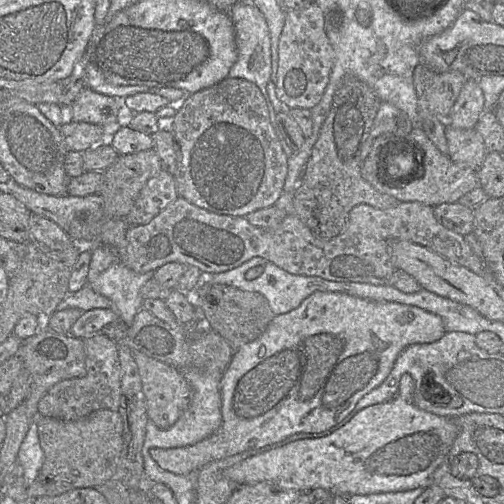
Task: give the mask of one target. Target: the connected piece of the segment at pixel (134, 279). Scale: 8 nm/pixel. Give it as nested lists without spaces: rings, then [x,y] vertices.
[[[116,261],[87,285],[110,299],[118,316],[130,327],[136,314],[143,308],[141,289],[154,277],[155,271],[137,273]]]

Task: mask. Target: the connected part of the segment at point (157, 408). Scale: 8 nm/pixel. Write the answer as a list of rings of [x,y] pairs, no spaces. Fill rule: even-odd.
[[[132,349],[132,356],[139,369],[149,421],[160,429],[170,428],[190,405],[191,387],[188,381],[181,370],[151,358],[137,349]]]

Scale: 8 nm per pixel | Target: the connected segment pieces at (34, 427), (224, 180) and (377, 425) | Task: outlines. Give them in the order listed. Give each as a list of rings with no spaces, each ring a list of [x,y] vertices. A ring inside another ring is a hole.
[[[38,417],[32,419],[29,430],[19,448],[17,462],[23,468],[26,486],[30,486],[38,476],[44,462],[44,452],[38,435]]]
[[[228,77],[212,87],[188,95],[174,120],[172,133],[181,148],[181,160],[174,173],[180,197],[208,211],[238,217],[276,203],[283,193],[288,156],[282,148],[275,125],[271,123],[261,90],[254,83]]]
[[[405,373],[401,376],[399,391],[394,399],[362,409],[345,426],[326,437],[295,441],[249,457],[227,468],[224,476],[239,486],[271,482],[301,493],[322,488],[333,495],[344,497],[432,486],[433,473],[449,453],[458,429],[453,418],[438,416],[416,407],[413,403],[413,394],[414,380],[410,374]]]

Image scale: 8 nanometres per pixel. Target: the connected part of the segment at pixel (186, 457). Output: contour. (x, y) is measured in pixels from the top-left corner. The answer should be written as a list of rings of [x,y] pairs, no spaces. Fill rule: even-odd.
[[[315,291],[305,298],[297,308],[284,314],[275,315],[266,330],[257,339],[235,349],[228,367],[220,377],[222,423],[215,433],[191,446],[171,449],[156,448],[152,449],[150,454],[162,469],[177,475],[187,475],[199,471],[211,462],[278,443],[297,433],[324,432],[343,421],[363,396],[383,383],[391,372],[397,357],[407,346],[435,342],[442,338],[445,333],[446,329],[441,317],[417,306],[374,301],[341,292]]]

